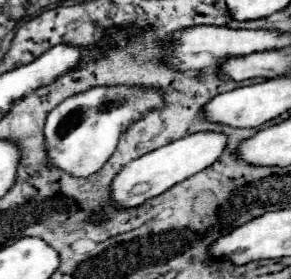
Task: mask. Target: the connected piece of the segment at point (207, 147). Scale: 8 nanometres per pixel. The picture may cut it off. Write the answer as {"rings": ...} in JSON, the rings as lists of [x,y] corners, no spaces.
{"rings":[[[198,131],[192,135],[186,135],[178,141],[172,141],[152,153],[146,153],[140,159],[134,159],[130,165],[126,165],[116,179],[112,181],[112,199],[118,201],[118,207],[138,207],[142,205],[146,199],[156,197],[164,191],[168,191],[170,187],[174,187],[176,183],[192,177],[194,173],[210,167],[214,161],[218,161],[218,157],[222,155],[224,147],[228,143],[226,133],[218,133],[218,131]]]}

